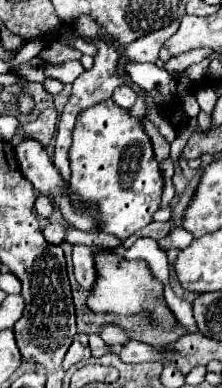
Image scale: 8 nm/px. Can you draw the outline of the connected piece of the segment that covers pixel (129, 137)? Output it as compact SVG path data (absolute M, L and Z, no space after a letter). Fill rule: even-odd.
M112 100L100 102L78 116L78 122L74 128L74 142L70 148L70 170L72 170L70 188L74 188L74 196L78 200L98 204L100 208L98 218L102 222L102 230L118 236L120 240L126 240L130 234L150 224L152 214L160 208L164 180L162 180L158 162L154 160L150 138L142 130L140 120L132 118L124 108L118 108Z

